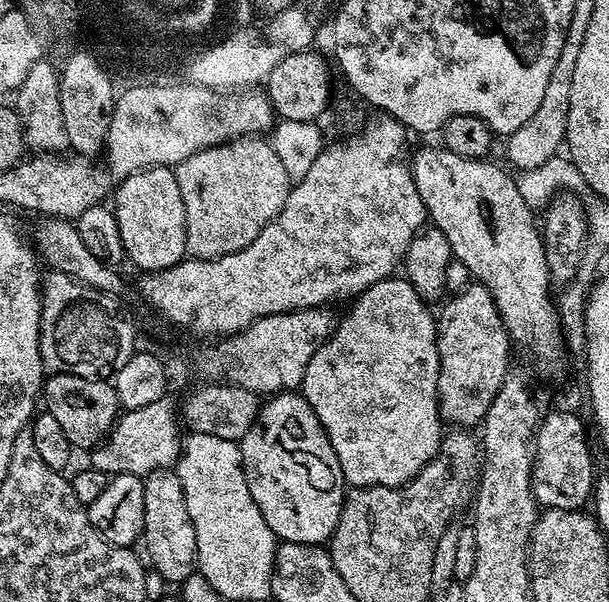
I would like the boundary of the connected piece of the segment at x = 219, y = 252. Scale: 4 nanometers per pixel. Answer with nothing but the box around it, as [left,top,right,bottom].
[175,135,291,259]

